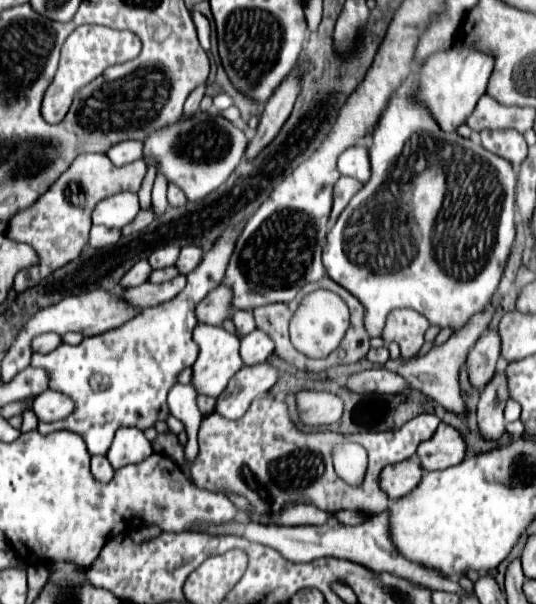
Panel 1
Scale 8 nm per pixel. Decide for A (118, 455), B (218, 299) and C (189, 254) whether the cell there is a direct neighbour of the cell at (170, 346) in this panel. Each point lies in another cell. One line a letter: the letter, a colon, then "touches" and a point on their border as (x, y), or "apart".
A: touches (116, 431)
B: touches (200, 301)
C: touches (197, 265)

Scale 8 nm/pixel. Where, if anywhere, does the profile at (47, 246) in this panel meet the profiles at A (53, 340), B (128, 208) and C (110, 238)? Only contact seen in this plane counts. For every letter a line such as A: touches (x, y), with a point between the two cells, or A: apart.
A: apart
B: touches (107, 197)
C: touches (89, 234)

